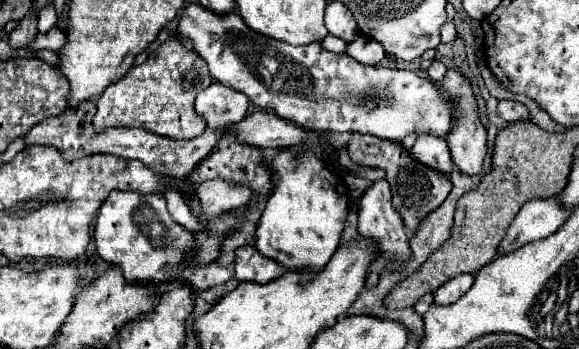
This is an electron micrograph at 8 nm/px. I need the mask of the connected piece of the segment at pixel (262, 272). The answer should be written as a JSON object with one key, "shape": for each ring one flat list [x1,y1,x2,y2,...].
{"shape":[[243,245,235,251,235,277,239,281,269,283,285,273,285,267,275,259,261,255,253,245]]}

